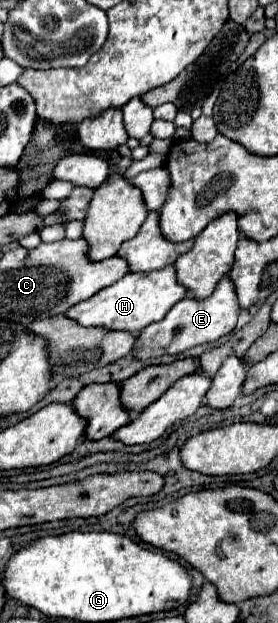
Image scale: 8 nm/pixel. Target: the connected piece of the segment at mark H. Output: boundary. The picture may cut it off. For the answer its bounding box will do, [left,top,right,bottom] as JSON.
[66,265,188,335]

